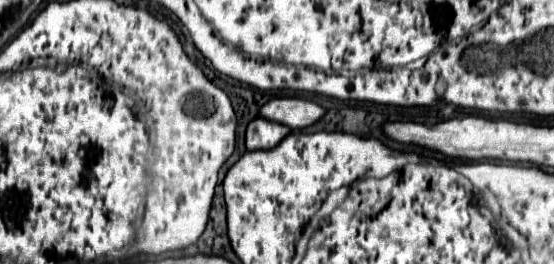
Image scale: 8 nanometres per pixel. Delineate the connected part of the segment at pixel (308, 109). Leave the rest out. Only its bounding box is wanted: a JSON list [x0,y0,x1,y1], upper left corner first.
[260,98,326,128]

